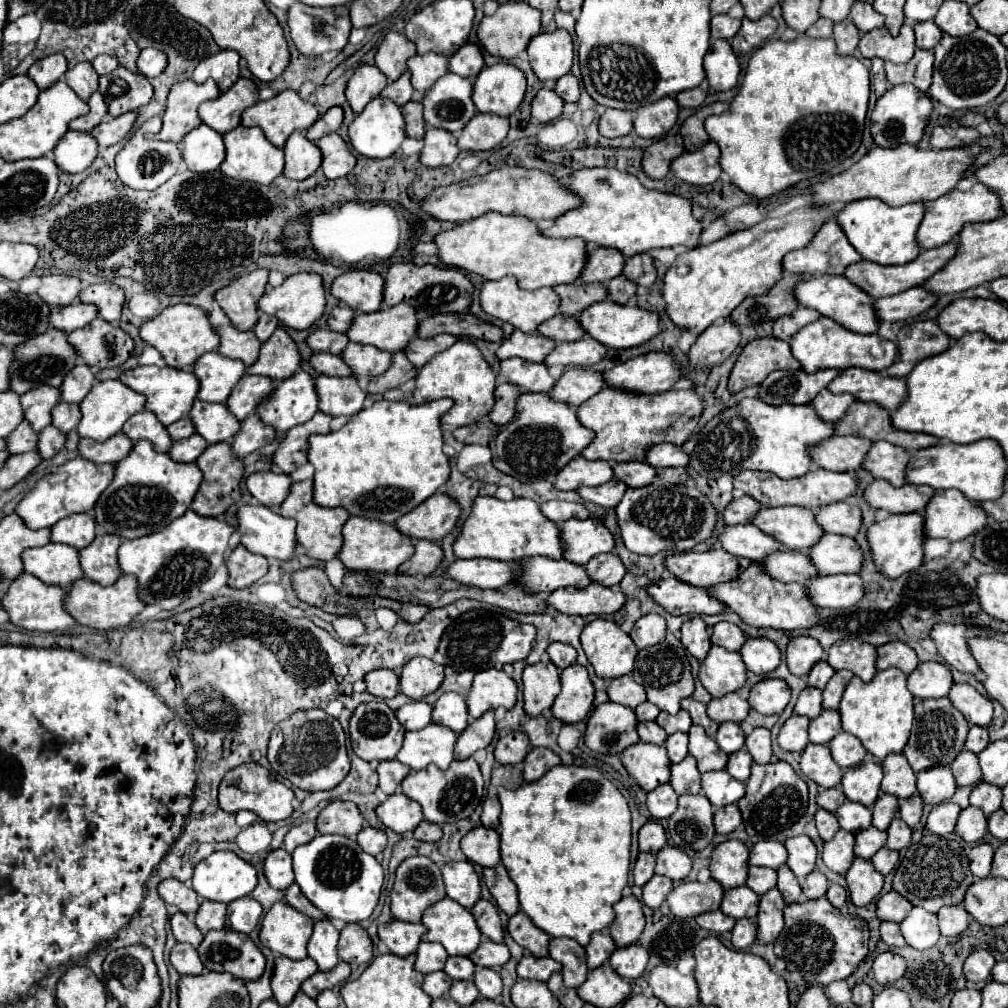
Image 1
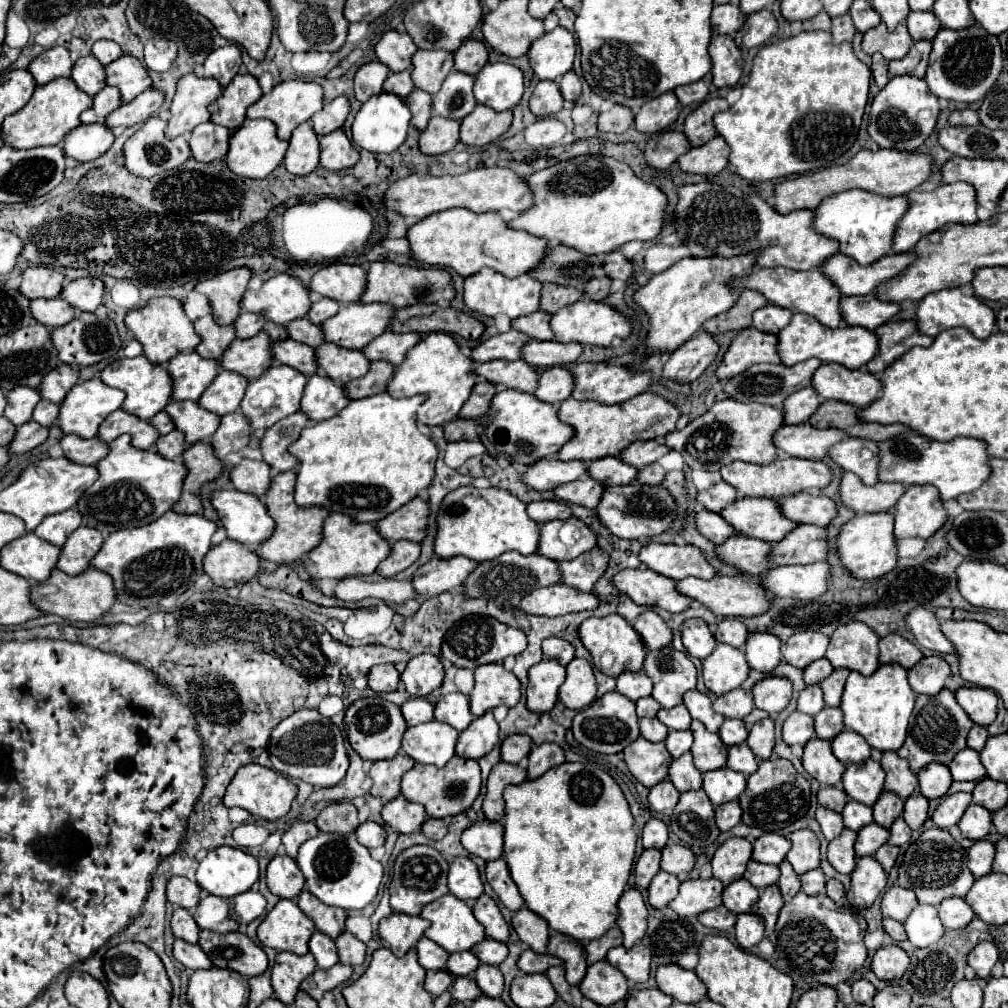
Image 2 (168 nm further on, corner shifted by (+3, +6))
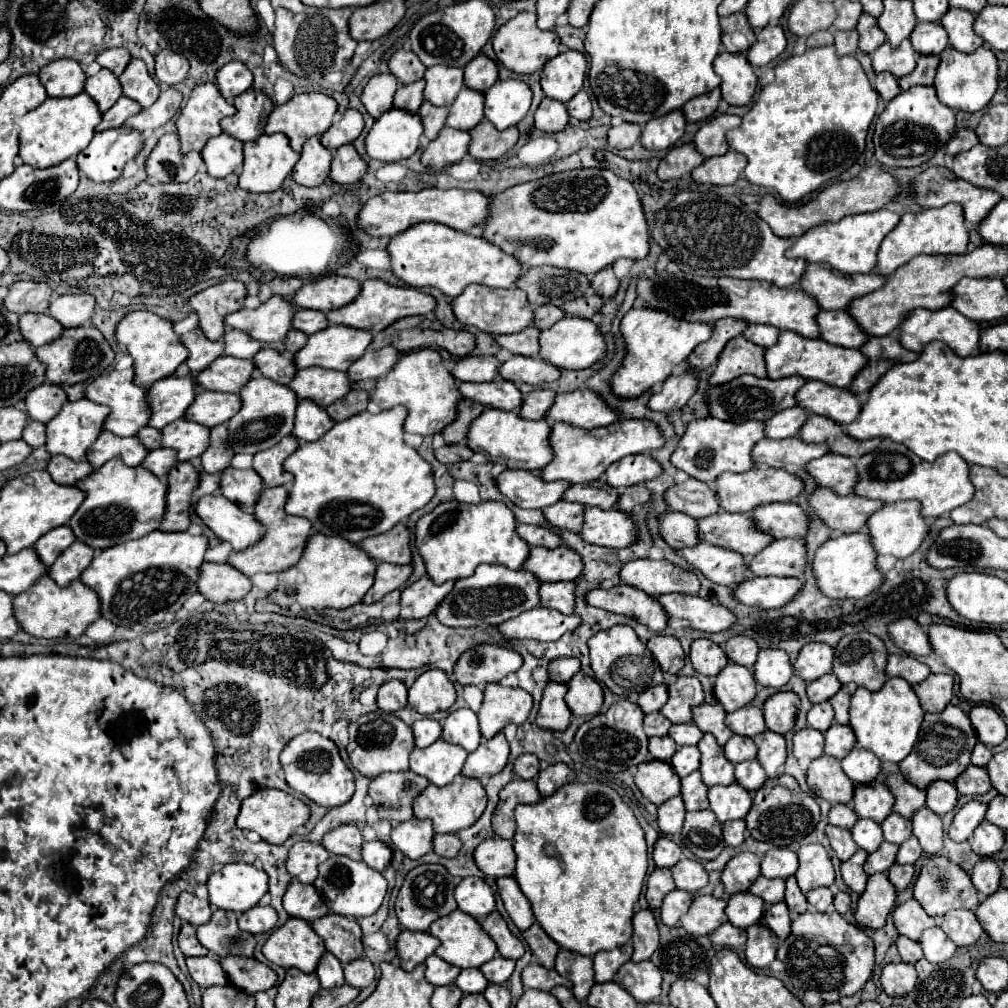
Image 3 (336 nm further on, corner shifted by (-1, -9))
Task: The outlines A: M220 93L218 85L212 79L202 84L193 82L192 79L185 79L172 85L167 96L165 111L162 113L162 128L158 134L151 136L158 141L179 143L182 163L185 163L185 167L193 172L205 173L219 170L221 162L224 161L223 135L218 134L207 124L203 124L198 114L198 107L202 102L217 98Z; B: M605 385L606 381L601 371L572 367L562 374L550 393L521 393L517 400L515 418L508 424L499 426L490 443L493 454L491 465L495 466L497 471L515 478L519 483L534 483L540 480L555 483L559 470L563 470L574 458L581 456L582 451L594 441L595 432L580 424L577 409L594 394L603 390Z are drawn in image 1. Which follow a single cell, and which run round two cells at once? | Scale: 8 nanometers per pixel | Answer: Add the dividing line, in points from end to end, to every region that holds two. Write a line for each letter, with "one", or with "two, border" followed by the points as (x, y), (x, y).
A: two, border (202, 124), (200, 123), (191, 129), (180, 140), (180, 143)
B: two, border (548, 394), (559, 401), (572, 405), (576, 409)

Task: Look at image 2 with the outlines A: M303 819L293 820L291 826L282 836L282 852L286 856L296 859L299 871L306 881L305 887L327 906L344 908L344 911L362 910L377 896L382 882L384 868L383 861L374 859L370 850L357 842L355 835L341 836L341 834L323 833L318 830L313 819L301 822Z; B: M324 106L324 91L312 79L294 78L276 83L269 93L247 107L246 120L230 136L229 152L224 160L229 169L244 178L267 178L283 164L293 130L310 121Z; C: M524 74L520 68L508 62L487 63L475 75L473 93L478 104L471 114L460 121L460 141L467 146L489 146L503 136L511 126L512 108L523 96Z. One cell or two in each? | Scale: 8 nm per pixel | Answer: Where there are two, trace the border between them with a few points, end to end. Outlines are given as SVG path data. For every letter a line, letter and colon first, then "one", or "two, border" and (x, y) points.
A: two, border (320, 831), (315, 837), (307, 839), (298, 848), (296, 858)
B: two, border (246, 118), (269, 119), (275, 125), (277, 136), (288, 141)
C: two, border (478, 104), (486, 105), (496, 111), (505, 109), (510, 111)

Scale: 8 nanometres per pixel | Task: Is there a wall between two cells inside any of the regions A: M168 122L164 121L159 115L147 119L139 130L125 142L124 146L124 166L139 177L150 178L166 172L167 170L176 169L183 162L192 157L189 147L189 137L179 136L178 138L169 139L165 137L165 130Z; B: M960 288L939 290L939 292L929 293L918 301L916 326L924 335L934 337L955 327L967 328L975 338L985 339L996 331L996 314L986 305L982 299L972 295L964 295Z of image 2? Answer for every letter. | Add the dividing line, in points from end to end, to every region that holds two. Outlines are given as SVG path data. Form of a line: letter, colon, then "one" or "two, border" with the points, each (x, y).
A: one
B: one

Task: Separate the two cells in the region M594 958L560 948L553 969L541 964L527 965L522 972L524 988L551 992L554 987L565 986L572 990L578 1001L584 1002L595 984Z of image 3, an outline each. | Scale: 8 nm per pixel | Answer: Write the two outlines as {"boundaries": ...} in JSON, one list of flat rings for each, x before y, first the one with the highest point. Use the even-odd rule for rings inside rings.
{"boundaries":[[[560,948,554,969,559,972,559,975,571,981,573,995,578,1001,584,1002,596,982,594,958]],[[532,963,527,965,522,972,522,983,524,988,551,992,554,987,565,986,572,990,569,979,559,975,556,969,546,969,541,964]]]}

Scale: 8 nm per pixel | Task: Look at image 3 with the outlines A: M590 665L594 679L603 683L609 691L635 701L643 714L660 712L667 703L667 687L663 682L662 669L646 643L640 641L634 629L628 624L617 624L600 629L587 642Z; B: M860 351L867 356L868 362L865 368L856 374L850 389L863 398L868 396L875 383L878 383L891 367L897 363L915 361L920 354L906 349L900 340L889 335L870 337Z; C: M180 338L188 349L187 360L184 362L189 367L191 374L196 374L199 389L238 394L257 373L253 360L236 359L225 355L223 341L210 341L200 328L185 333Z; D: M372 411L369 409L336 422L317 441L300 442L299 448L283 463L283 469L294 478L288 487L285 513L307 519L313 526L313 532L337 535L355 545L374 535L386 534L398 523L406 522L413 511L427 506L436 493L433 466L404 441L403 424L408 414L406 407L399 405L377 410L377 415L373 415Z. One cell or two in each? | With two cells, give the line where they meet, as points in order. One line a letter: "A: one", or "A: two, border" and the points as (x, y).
A: two, border (663, 683), (660, 682), (645, 688), (635, 700)
B: one
C: two, border (224, 354), (210, 364), (196, 374)
D: one

